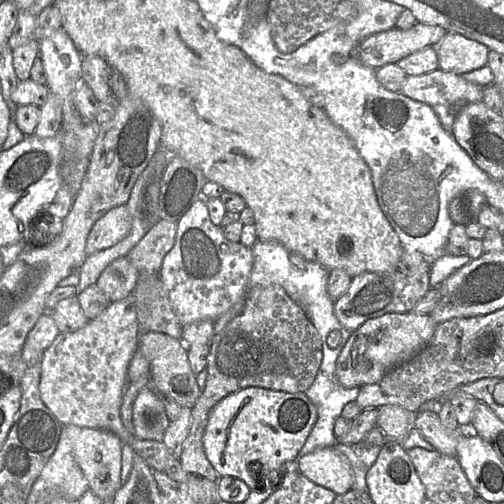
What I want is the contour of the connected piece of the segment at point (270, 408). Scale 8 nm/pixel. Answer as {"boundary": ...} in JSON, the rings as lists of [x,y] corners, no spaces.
{"boundary":[[[241,389],[212,409],[203,435],[206,456],[220,476],[238,478],[251,490],[261,488],[269,475],[280,477],[283,464],[297,459],[317,417],[317,408],[306,393]]]}

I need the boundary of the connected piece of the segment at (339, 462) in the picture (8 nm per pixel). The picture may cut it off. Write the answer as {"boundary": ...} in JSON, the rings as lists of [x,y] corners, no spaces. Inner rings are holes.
{"boundary":[[[333,447],[319,448],[302,456],[298,460],[298,471],[337,495],[351,490],[354,483],[350,464]]]}

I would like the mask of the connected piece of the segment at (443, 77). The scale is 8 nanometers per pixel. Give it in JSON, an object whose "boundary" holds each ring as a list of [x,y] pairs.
{"boundary":[[[440,68],[418,76],[407,75],[400,90],[404,96],[429,105],[437,115],[442,127],[452,133],[453,125],[458,113],[467,105],[483,100],[483,90],[477,84],[465,80],[461,75],[446,72]]]}

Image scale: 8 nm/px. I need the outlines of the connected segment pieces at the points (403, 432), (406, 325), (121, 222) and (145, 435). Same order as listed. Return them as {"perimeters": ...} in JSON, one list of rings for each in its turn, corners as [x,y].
{"perimeters":[[[[385,405],[378,408],[377,426],[389,440],[401,444],[414,428],[417,412],[397,405]]],[[[386,313],[367,320],[352,332],[336,360],[335,375],[344,388],[362,387],[379,382],[391,369],[411,361],[430,342],[437,323],[429,314]]],[[[126,204],[109,210],[95,222],[90,231],[85,246],[86,256],[119,243],[130,232],[131,224],[132,217]]],[[[151,386],[143,388],[133,402],[133,429],[141,440],[163,441],[170,423],[162,396]]]]}

